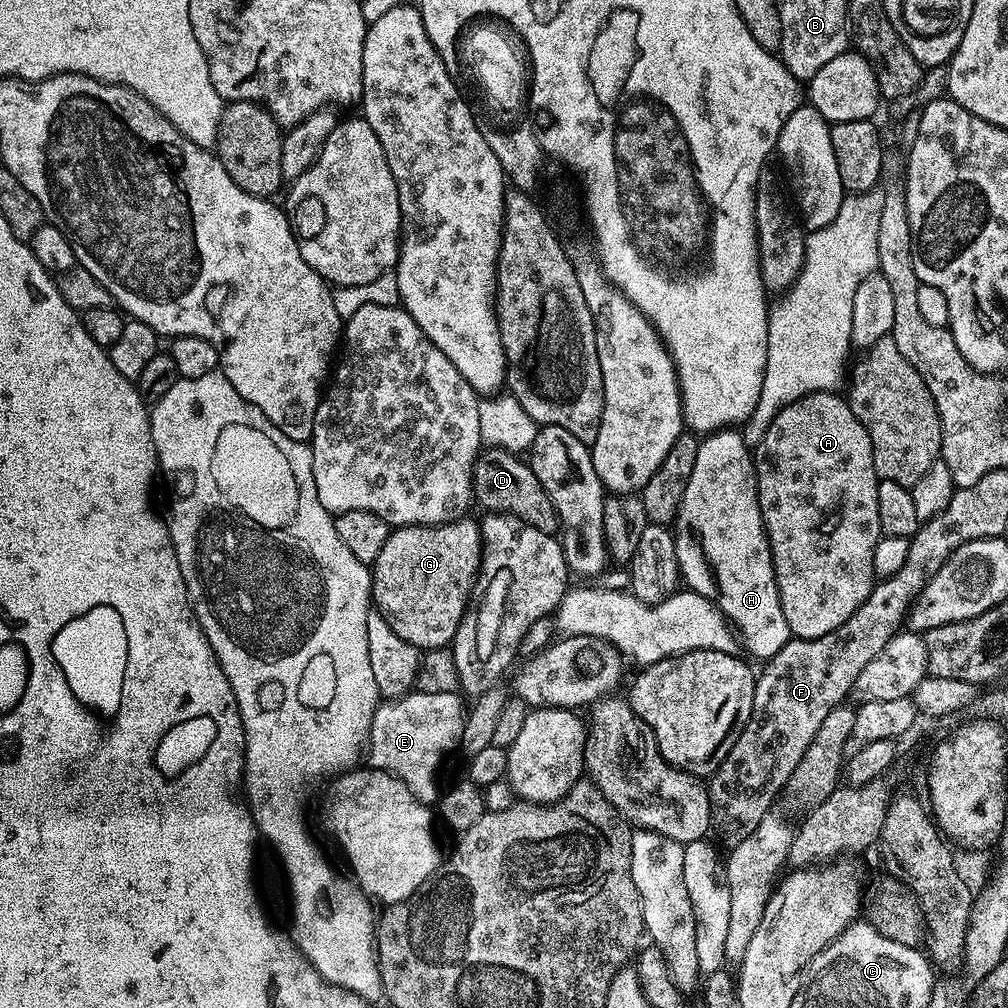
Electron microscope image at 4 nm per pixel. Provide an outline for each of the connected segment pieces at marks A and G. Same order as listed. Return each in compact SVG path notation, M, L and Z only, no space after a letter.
M811 392L787 404L770 422L764 437L754 445L756 462L756 485L758 486L758 502L764 519L764 529L772 547L774 574L778 582L778 598L782 602L782 614L786 614L786 626L789 633L797 640L813 640L822 638L822 634L830 634L830 630L838 630L846 618L850 618L866 602L870 594L876 571L874 570L874 546L880 541L880 523L878 522L878 486L880 477L874 466L874 450L870 442L870 434L866 434L866 426L850 410L847 399L836 392Z
M474 519L451 520L449 524L406 524L389 531L378 558L370 566L372 574L372 604L375 611L390 622L390 630L398 638L410 642L421 650L448 648L468 608L472 587L480 573L480 555L484 552L484 540L480 537L480 525Z

